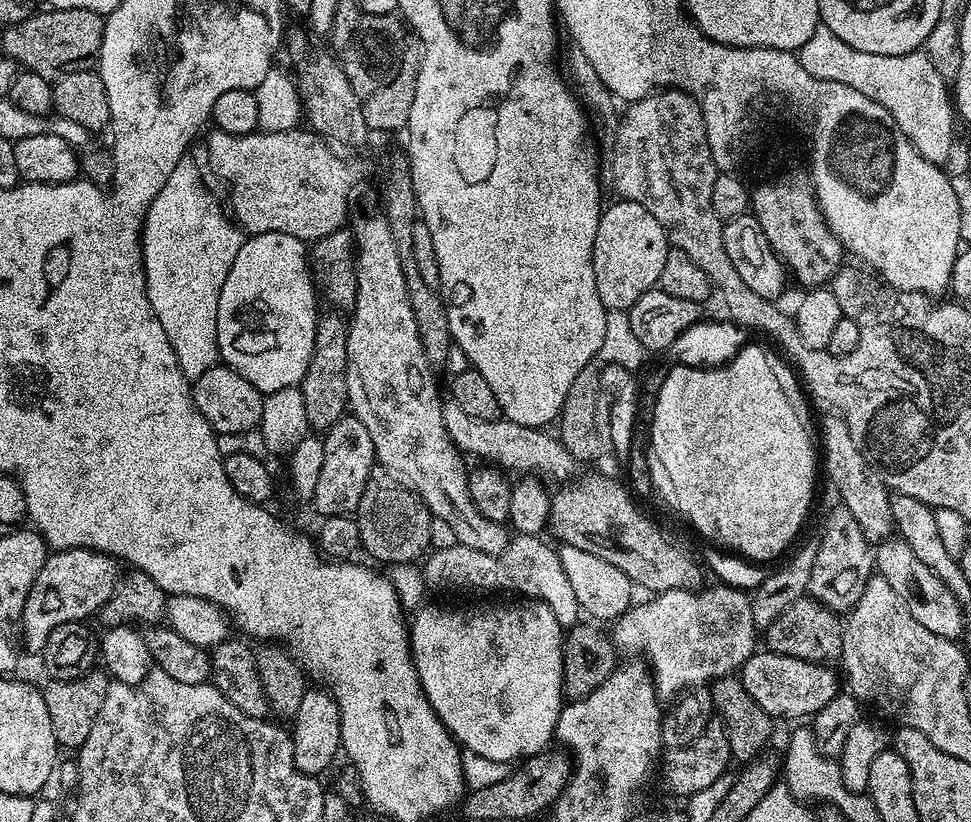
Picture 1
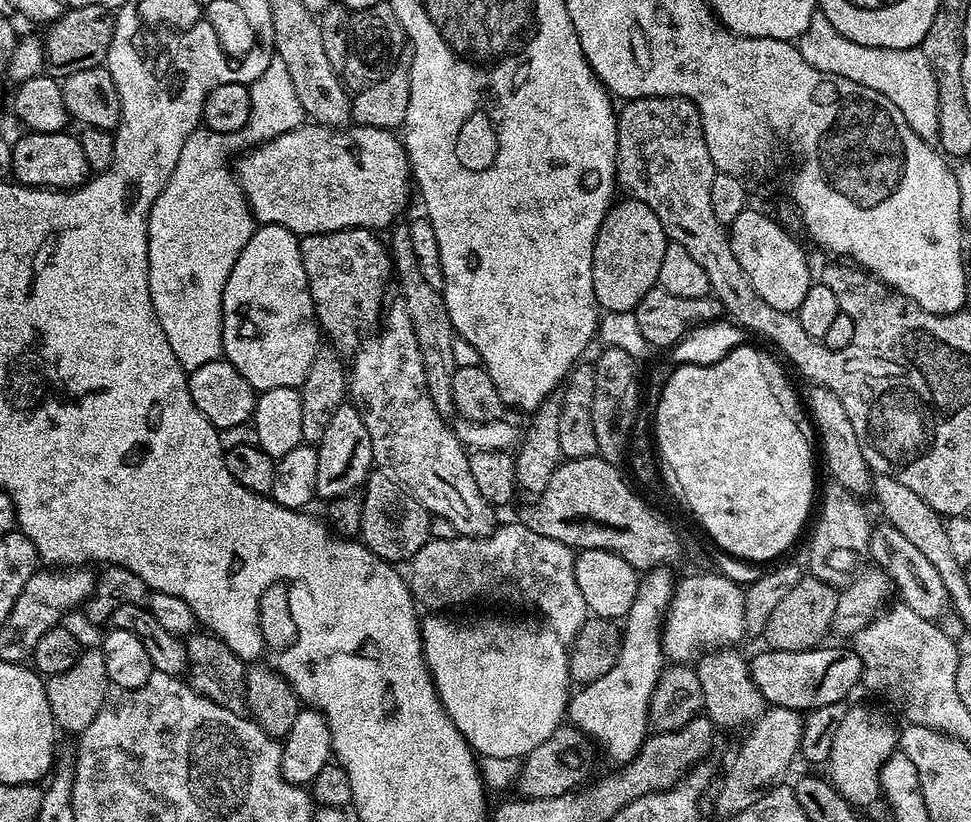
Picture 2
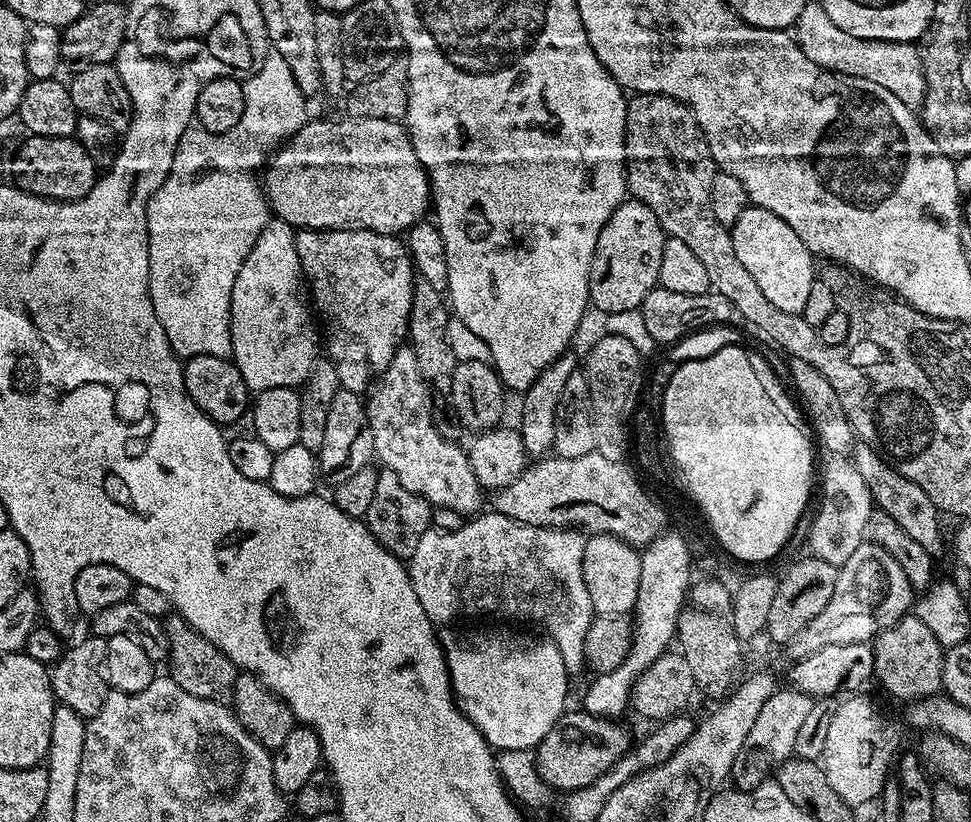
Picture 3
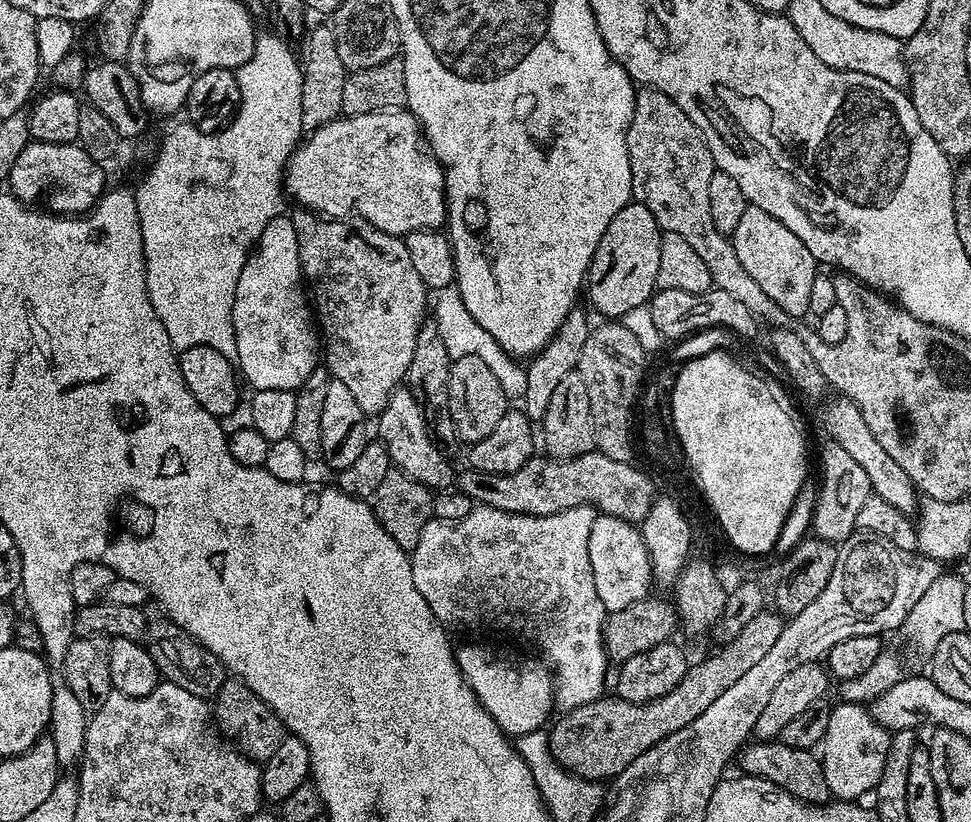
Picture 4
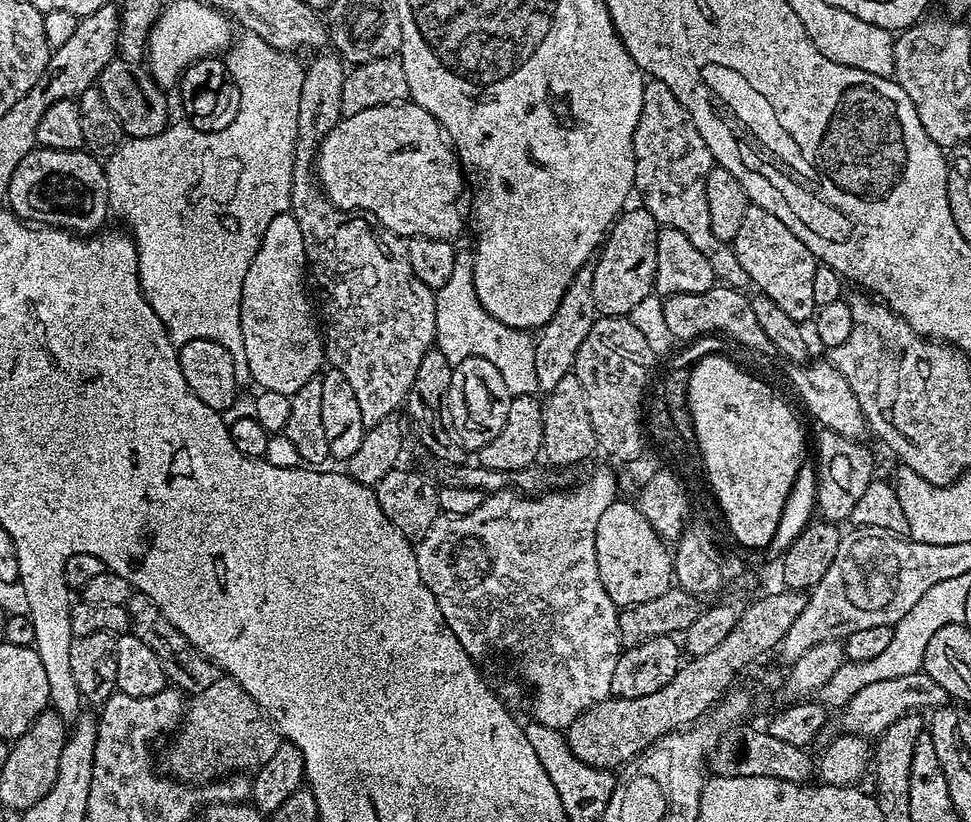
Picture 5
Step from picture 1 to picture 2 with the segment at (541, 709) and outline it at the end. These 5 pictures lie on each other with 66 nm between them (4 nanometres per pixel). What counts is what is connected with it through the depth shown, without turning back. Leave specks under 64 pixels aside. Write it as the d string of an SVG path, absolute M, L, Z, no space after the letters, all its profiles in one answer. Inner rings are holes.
M428 614L423 617L420 626L420 637L424 647L424 661L428 664L428 669L432 675L432 681L436 687L438 698L442 702L444 709L458 726L458 730L464 735L472 751L481 757L490 758L523 758L528 755L538 742L546 742L550 734L560 727L565 719L570 699L570 677L568 675L568 648L566 641L558 638L554 630L548 627L547 623L531 624L528 620L476 620L473 624L459 624L456 620L447 620L444 614Z

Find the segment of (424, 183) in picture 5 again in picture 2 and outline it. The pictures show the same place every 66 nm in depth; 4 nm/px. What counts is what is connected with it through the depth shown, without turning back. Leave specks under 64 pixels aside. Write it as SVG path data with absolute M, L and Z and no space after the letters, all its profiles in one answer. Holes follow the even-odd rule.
M305 122L292 132L245 151L235 161L234 176L260 224L286 226L286 230L301 238L343 228L391 229L403 217L400 215L408 204L408 195L414 192L408 151L401 137L387 128L345 126L333 130L323 124Z

